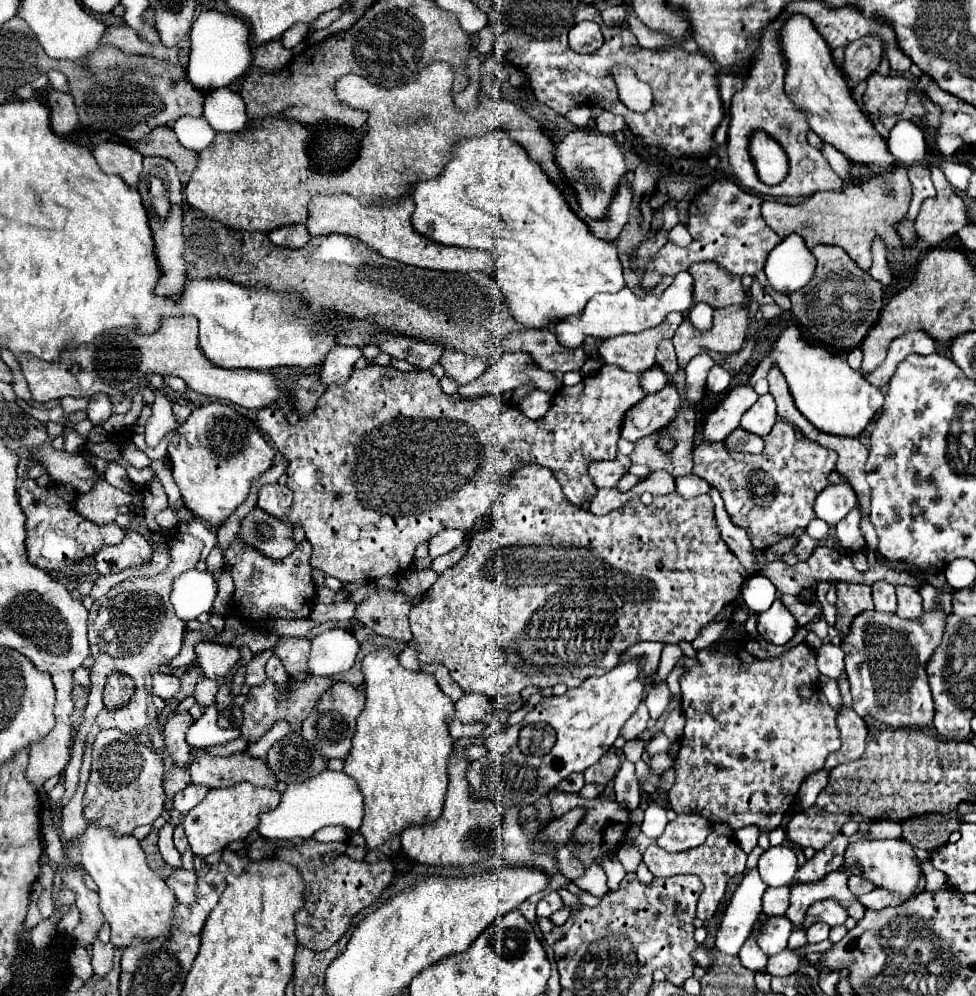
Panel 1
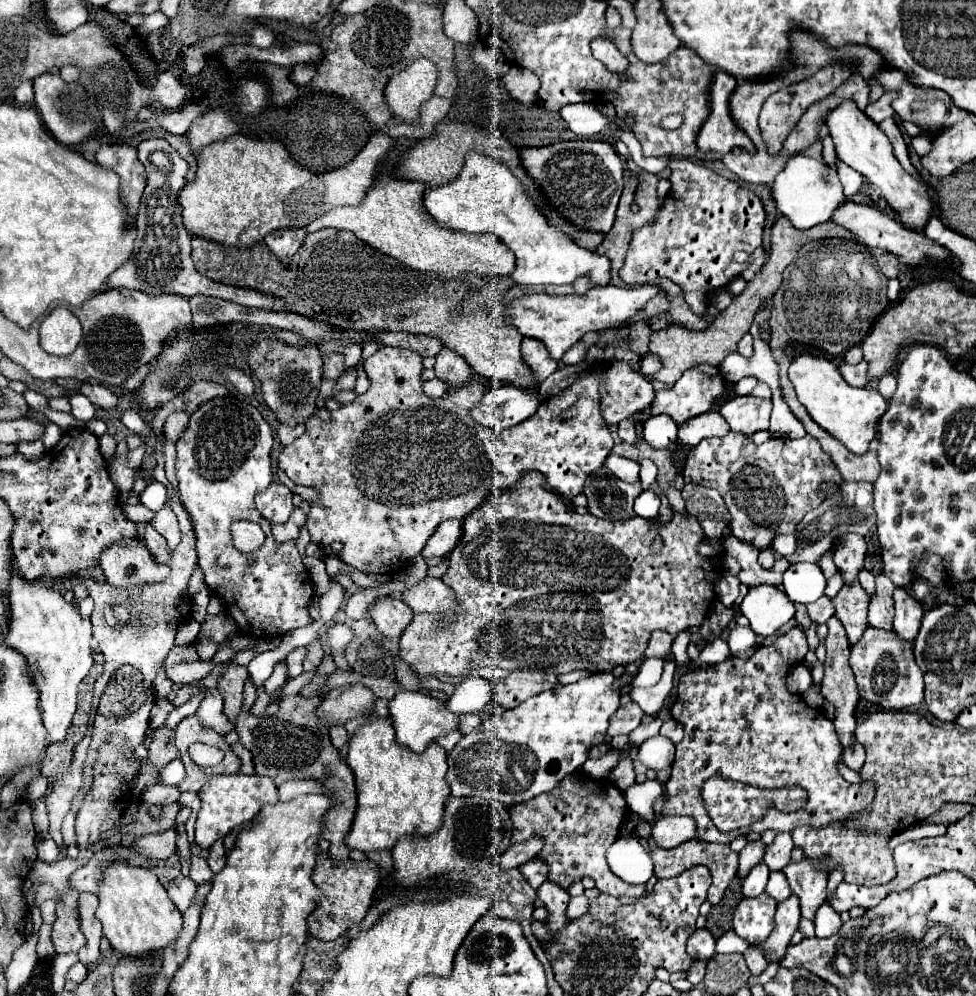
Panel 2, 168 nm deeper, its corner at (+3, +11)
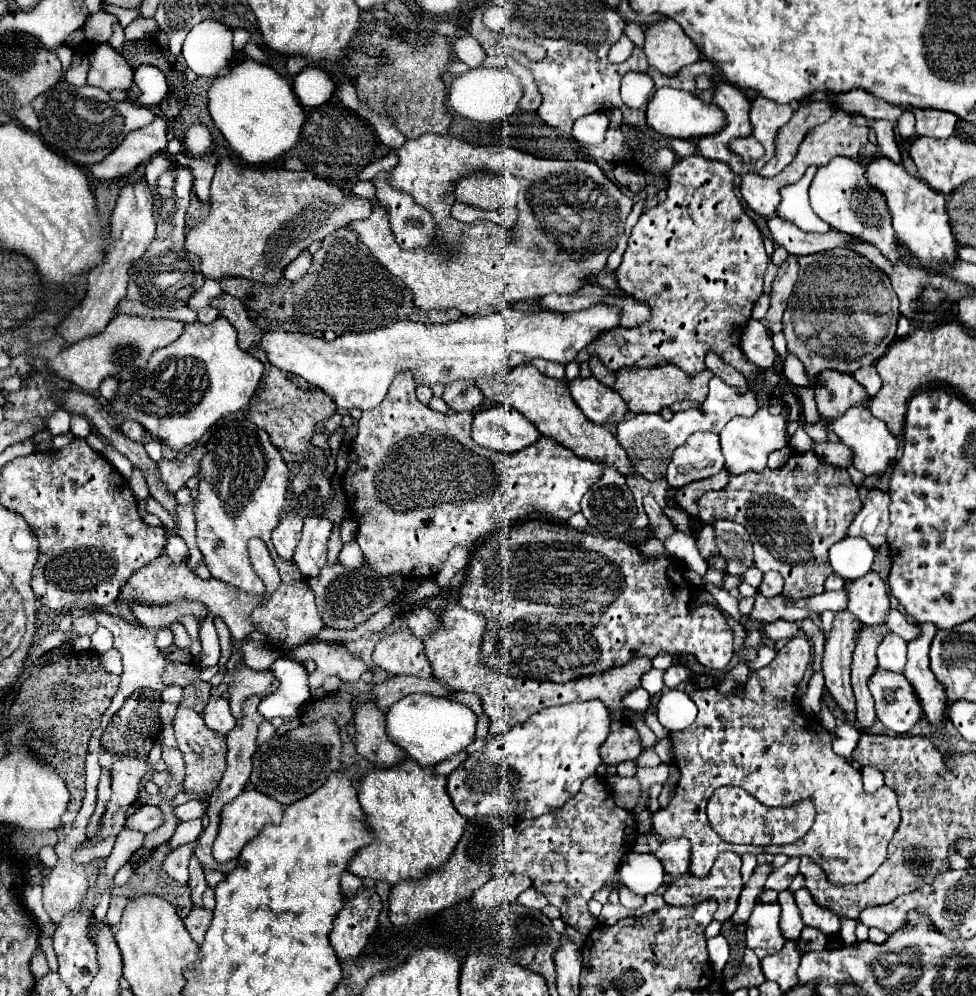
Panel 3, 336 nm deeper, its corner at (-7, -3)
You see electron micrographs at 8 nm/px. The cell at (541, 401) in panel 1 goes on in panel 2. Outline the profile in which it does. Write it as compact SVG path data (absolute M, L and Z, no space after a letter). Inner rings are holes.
M500 386L488 392L472 410L472 418L492 430L512 428L530 418L542 402L538 390L520 390L518 386Z

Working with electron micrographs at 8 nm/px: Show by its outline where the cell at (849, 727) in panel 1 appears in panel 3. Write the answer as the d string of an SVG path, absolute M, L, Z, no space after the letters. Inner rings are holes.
M848 610L838 612L826 638L822 660L826 690L836 698L849 722L853 722L856 716L856 701L850 686L850 660L858 638L858 628L860 620L854 614Z

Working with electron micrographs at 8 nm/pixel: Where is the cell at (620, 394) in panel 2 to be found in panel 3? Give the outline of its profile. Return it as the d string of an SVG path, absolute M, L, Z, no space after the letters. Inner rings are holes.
M594 376L584 380L576 378L568 386L578 408L596 424L616 424L628 416L626 402L612 388L600 384Z

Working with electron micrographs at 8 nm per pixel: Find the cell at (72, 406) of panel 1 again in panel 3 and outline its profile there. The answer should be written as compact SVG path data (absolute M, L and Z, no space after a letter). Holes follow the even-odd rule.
M120 420L120 428L134 442L142 442L142 438L146 436L146 430L138 422L134 422L134 420Z

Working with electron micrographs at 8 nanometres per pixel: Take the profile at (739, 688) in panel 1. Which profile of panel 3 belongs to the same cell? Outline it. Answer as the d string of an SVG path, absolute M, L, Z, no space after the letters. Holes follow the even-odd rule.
M802 634L790 638L768 666L750 674L740 694L726 696L714 688L696 692L692 700L698 706L698 718L686 730L670 734L680 780L670 804L652 814L652 830L660 838L686 836L690 840L690 874L708 876L716 856L730 848L706 824L706 804L720 786L740 786L772 808L810 798L816 808L812 830L774 854L810 856L834 886L864 882L886 860L888 842L900 822L896 794L888 786L882 786L876 794L866 794L860 772L834 754L830 732L802 714L794 694L808 662L808 638Z

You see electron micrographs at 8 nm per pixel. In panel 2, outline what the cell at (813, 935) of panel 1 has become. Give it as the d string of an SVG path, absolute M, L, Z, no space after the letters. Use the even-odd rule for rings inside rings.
M824 856L818 864L810 858L800 862L790 862L782 872L786 874L792 892L800 898L802 918L814 920L818 908L826 898L826 882L828 882L828 864L830 858Z

